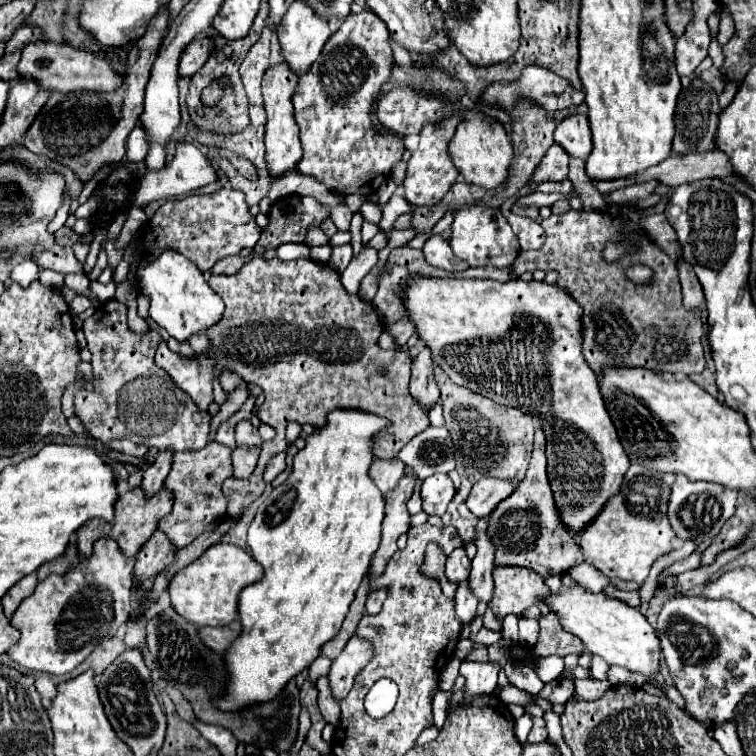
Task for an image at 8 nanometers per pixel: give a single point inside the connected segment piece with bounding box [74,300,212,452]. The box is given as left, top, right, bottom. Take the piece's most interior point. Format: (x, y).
(130, 397)

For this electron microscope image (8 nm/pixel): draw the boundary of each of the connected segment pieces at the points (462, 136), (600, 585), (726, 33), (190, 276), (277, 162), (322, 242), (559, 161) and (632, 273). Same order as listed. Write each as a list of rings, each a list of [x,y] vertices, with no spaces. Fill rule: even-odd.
[[[466,112],[466,118],[458,124],[458,130],[450,142],[450,156],[466,184],[494,190],[502,186],[510,174],[510,156],[514,156],[514,148],[510,148],[510,136],[502,124],[480,116],[478,112]]]
[[[582,562],[582,564],[574,566],[568,574],[570,574],[578,584],[582,584],[588,592],[602,592],[602,590],[612,582],[606,574],[598,572],[598,570],[596,570],[592,564],[588,564],[588,562]]]
[[[720,12],[720,46],[724,46],[730,40],[730,36],[734,36],[734,20],[728,12]]]
[[[162,252],[152,262],[140,262],[136,270],[132,268],[128,272],[128,282],[150,298],[150,318],[176,340],[188,340],[190,334],[204,332],[222,318],[222,298],[218,298],[218,294],[206,284],[198,266],[180,252]]]
[[[284,62],[268,68],[264,82],[262,82],[264,108],[266,108],[266,114],[268,114],[266,134],[264,134],[266,164],[268,164],[268,172],[274,180],[280,178],[284,172],[294,170],[298,166],[298,160],[302,158],[298,126],[296,126],[296,120],[294,120],[294,110],[292,110],[292,94],[294,94],[296,82],[298,82],[298,76],[294,72],[290,72],[290,68],[286,68]]]
[[[312,226],[310,230],[308,230],[308,236],[306,236],[306,244],[310,244],[310,246],[326,246],[330,242],[330,238],[322,232],[322,228],[318,228],[318,226]]]
[[[552,144],[546,152],[546,156],[542,158],[542,164],[538,164],[538,168],[534,170],[534,180],[530,180],[530,188],[536,190],[542,182],[546,180],[566,180],[568,178],[568,162],[570,156],[566,154],[566,150],[558,144]]]
[[[634,266],[634,268],[628,270],[628,278],[630,278],[632,282],[648,282],[650,276],[652,276],[652,272],[650,272],[650,268],[646,268],[646,266]]]

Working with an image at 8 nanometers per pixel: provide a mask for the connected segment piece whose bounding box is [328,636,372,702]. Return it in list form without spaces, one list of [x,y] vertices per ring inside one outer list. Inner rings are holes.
[[[352,636],[346,644],[346,648],[342,650],[342,654],[332,662],[330,672],[328,672],[328,680],[330,680],[330,690],[332,696],[340,702],[348,696],[352,684],[354,684],[354,676],[358,670],[362,670],[362,666],[370,660],[372,656],[372,646],[358,638]]]

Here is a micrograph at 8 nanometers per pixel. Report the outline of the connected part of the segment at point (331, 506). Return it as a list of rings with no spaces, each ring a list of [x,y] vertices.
[[[336,408],[336,412],[330,412],[330,416],[326,416],[326,424],[316,428],[308,438],[306,438],[306,446],[294,456],[294,468],[288,476],[288,480],[274,488],[272,494],[266,498],[264,504],[260,504],[256,518],[252,520],[250,528],[248,528],[248,546],[252,550],[252,556],[258,564],[262,564],[264,568],[264,578],[256,584],[250,584],[248,588],[244,588],[244,592],[240,594],[240,602],[238,602],[238,612],[240,612],[240,620],[242,620],[242,636],[234,640],[234,644],[228,648],[226,652],[226,664],[230,670],[230,684],[226,688],[226,696],[222,696],[218,700],[218,708],[222,710],[240,710],[248,704],[256,704],[262,700],[272,700],[286,684],[286,680],[290,680],[292,676],[296,676],[298,672],[302,672],[304,668],[308,668],[312,664],[312,660],[316,660],[318,650],[324,642],[328,642],[330,638],[334,638],[344,622],[344,616],[356,596],[356,590],[362,582],[362,578],[368,572],[370,566],[370,558],[376,552],[378,544],[380,544],[380,530],[382,530],[382,520],[384,520],[384,510],[386,510],[386,500],[384,494],[376,488],[374,480],[370,480],[370,464],[374,462],[374,438],[384,432],[390,426],[390,420],[382,418],[382,416],[374,416],[370,412],[362,412],[362,410],[350,410],[350,408]]]

